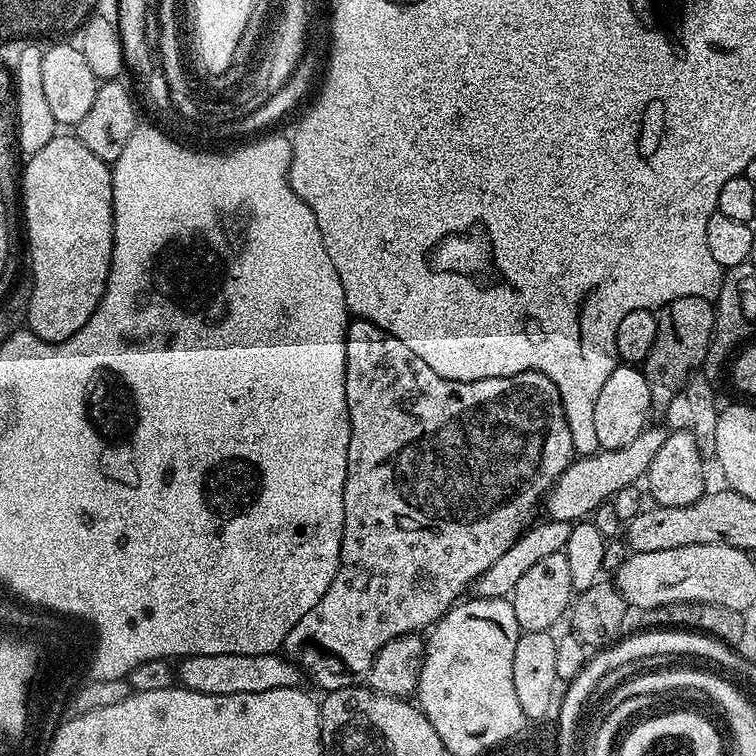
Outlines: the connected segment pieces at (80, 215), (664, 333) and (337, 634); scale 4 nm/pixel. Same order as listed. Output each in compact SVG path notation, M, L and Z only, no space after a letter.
M58 134L53 140L46 142L46 146L42 146L42 150L31 153L27 160L28 165L25 163L22 168L22 209L24 208L24 224L28 227L28 256L32 259L30 275L33 280L33 292L32 297L29 298L26 324L32 335L37 336L39 340L46 341L50 346L54 346L63 340L71 340L74 334L78 334L78 330L82 330L82 326L86 326L86 322L94 314L94 310L106 290L112 261L112 239L114 238L112 170L102 158L98 158L98 154L90 154L90 150L86 150L86 146L82 146L82 142L72 134L68 134L68 136Z
M678 298L658 312L658 334L654 346L644 359L642 371L652 395L653 405L664 408L672 399L679 397L694 373L703 365L712 332L715 330L716 309L713 301L706 298Z
M353 319L346 330L344 345L346 346L346 406L350 414L350 450L344 487L344 529L340 565L334 574L334 582L330 582L330 590L322 594L314 610L302 614L298 626L294 626L290 634L286 634L282 649L283 655L294 661L300 667L301 673L307 679L309 676L324 694L359 685L369 675L376 655L388 642L400 636L419 633L421 631L419 628L427 629L441 616L446 615L465 595L463 592L467 588L469 591L479 576L485 574L486 570L489 570L490 566L493 566L506 550L510 550L510 546L525 533L533 523L532 515L535 514L536 508L538 512L556 479L571 466L577 455L570 436L570 426L566 422L562 398L558 394L558 386L554 386L554 382L550 382L546 374L519 372L506 378L482 378L474 382L447 380L434 374L434 370L430 370L430 366L426 366L426 362L422 362L422 358L418 358L414 350L408 349L403 342L398 342L398 338L382 331L369 320Z

